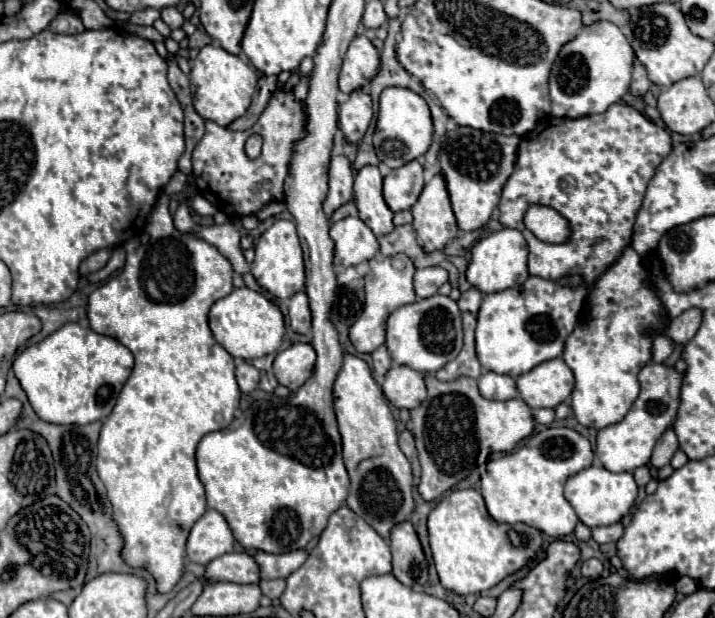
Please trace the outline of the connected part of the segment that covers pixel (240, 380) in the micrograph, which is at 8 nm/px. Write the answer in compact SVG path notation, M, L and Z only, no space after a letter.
M241 362L235 368L235 376L237 376L237 384L239 384L241 392L251 392L259 384L259 370L249 362Z

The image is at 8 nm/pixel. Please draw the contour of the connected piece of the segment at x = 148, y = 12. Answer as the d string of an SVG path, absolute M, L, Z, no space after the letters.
M143 8L129 16L129 24L153 24L159 18L159 14L161 12L155 8Z

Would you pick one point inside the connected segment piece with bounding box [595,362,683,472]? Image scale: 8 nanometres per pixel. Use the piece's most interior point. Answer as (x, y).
(623, 447)

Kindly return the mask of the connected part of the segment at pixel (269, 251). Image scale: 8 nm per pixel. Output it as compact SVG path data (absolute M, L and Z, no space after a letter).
M277 220L271 224L271 228L267 228L257 246L255 246L255 260L251 264L251 274L255 276L255 280L267 290L271 292L275 298L287 300L293 294L305 290L305 266L303 266L303 250L299 244L299 236L297 236L297 228L295 222L291 220Z

